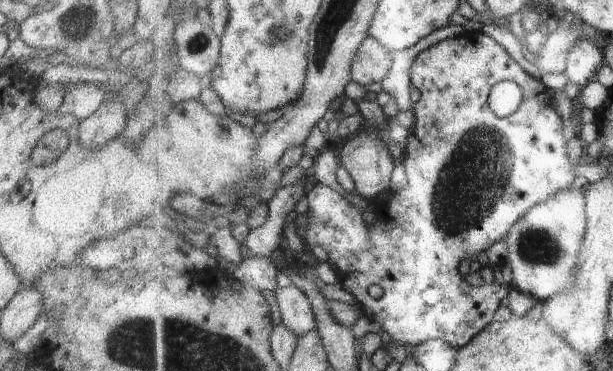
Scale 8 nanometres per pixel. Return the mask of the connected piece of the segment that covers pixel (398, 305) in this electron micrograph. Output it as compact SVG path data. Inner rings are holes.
M475 29L466 32L459 37L447 39L436 44L417 55L411 68L413 86L420 92L420 98L415 104L416 121L410 130L410 136L407 140L406 157L404 165L407 171L408 186L397 193L388 195L376 202L376 221L370 225L364 219L364 213L353 205L350 200L345 199L340 192L328 187L328 185L313 184L309 188L308 201L309 211L307 212L308 227L306 227L305 242L310 247L321 246L328 254L329 263L337 274L338 283L347 291L350 291L356 299L358 305L366 307L372 311L372 319L376 320L382 329L398 339L400 343L408 343L408 345L420 345L431 340L448 341L448 343L456 344L458 347L464 348L470 345L478 335L483 334L485 330L497 319L498 311L504 303L504 299L509 298L511 290L501 289L499 287L482 288L470 285L463 276L463 266L460 264L464 259L470 257L476 260L480 253L488 251L495 243L499 241L507 241L511 237L515 226L527 218L532 210L542 206L544 203L550 203L552 199L556 199L556 195L560 195L562 191L566 191L574 187L574 181L578 179L578 171L583 171L587 166L585 159L572 161L570 157L570 147L568 147L568 139L564 135L564 110L562 102L559 99L552 99L550 89L544 85L542 81L534 79L532 75L528 75L522 65L514 60L514 57L508 53L504 45L500 45L494 37L490 37L486 33ZM513 80L523 85L525 89L525 99L522 107L512 117L500 118L490 108L490 95L492 89L502 81Z

